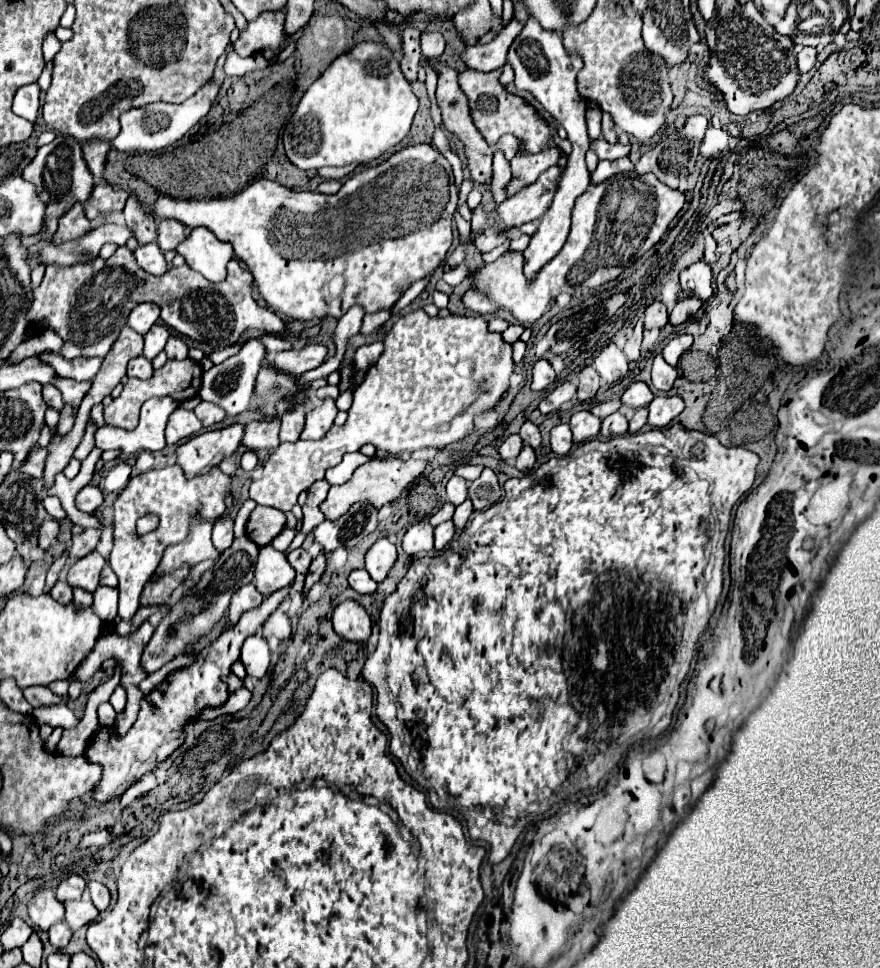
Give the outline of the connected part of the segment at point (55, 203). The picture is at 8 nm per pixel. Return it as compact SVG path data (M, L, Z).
M58 134L54 138L54 142L42 146L34 158L34 162L30 162L24 170L22 170L24 180L32 182L36 186L36 194L40 196L40 200L48 202L46 208L46 216L48 216L48 226L44 228L42 234L52 236L58 228L58 218L62 216L62 212L68 212L76 202L86 202L92 188L94 188L94 178L88 172L88 166L82 158L82 150L76 138L72 136L62 136Z

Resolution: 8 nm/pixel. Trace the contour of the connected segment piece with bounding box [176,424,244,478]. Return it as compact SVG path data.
M232 424L228 428L210 430L194 436L176 448L176 464L184 470L184 476L188 478L204 474L220 464L222 458L232 456L238 450L242 434L244 426Z

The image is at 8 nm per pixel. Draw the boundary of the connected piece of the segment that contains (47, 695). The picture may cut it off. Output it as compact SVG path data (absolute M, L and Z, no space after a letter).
M32 686L32 688L24 688L22 690L24 698L28 700L30 706L38 708L38 706L46 706L46 704L68 704L68 698L58 698L56 694L52 694L46 686Z

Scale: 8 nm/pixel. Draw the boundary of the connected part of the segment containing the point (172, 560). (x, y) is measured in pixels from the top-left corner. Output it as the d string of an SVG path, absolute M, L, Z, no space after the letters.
M196 516L196 520L192 520L192 528L186 540L182 540L180 544L172 544L164 550L162 564L158 566L158 570L172 572L180 568L180 564L194 566L206 558L216 558L216 548L210 540L214 524L216 520L200 520L200 516Z

